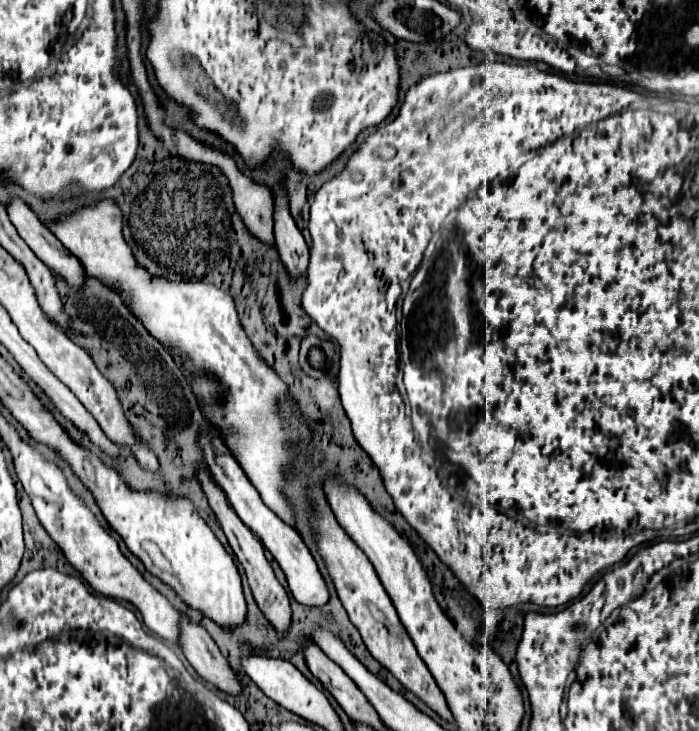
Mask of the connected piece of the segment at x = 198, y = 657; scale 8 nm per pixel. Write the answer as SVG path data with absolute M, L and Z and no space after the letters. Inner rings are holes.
M180 612L180 636L178 644L184 652L186 660L194 666L194 670L208 682L216 684L220 690L230 694L240 694L240 678L228 666L224 656L220 654L218 646L210 638L210 634L196 622L192 622L186 614Z

